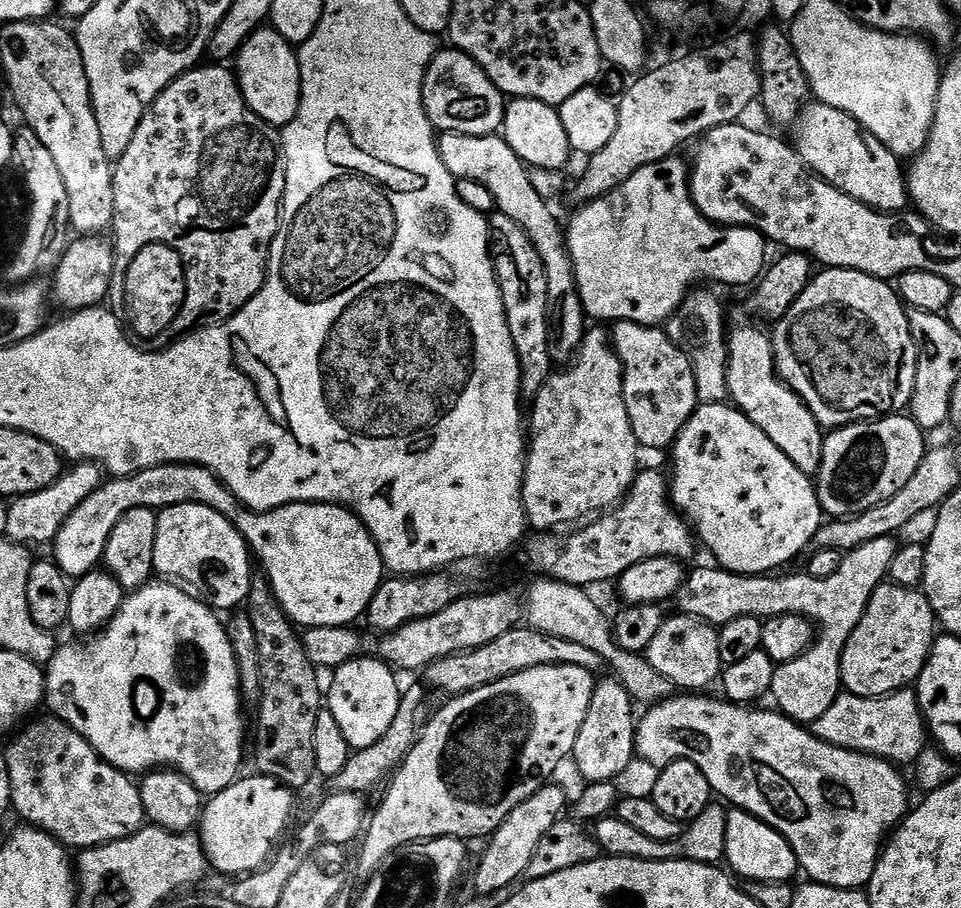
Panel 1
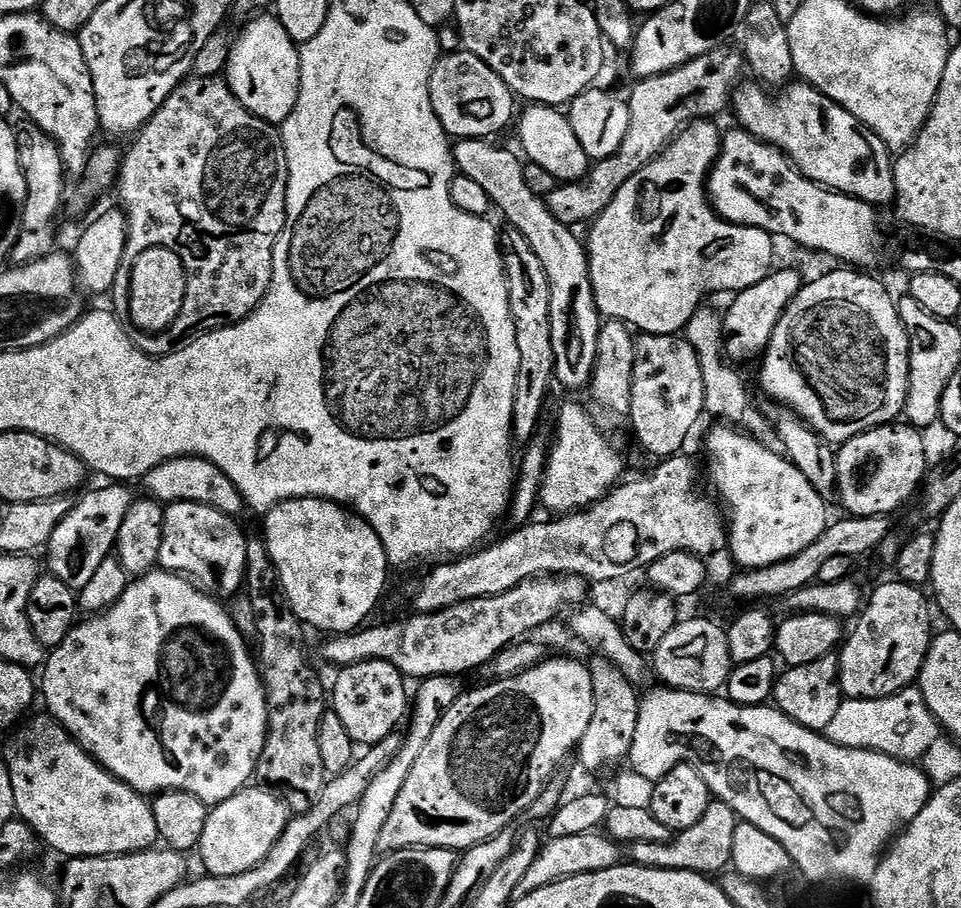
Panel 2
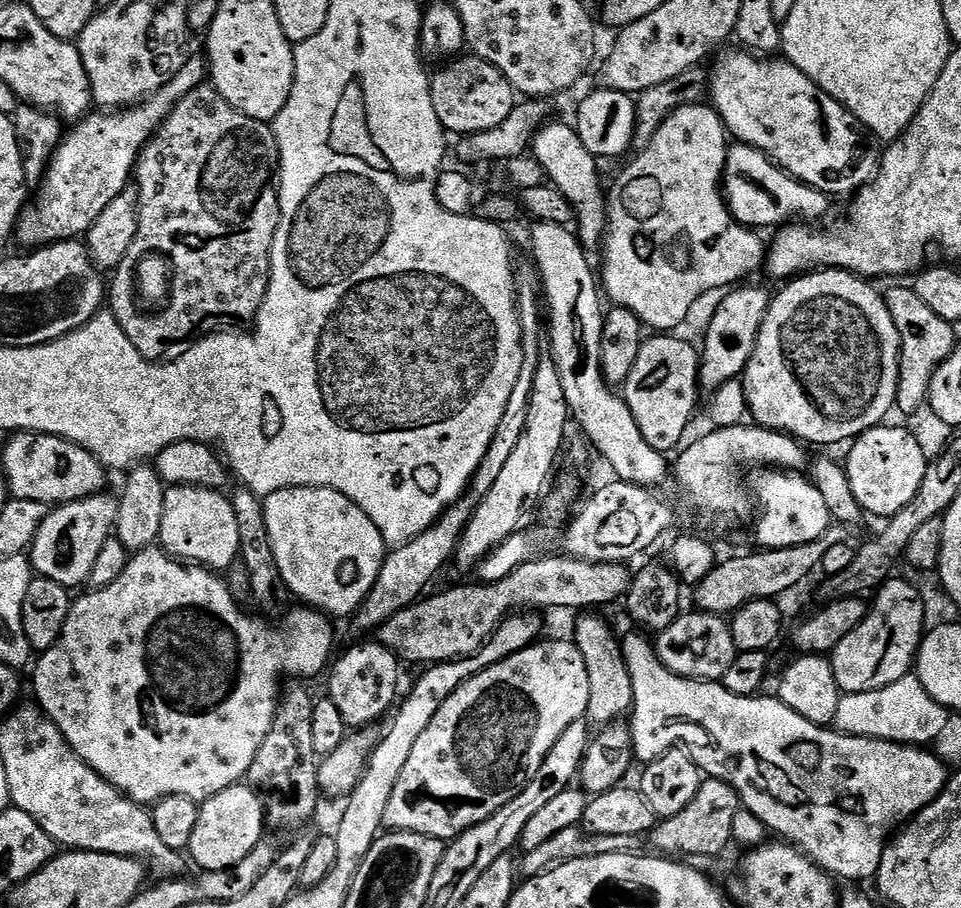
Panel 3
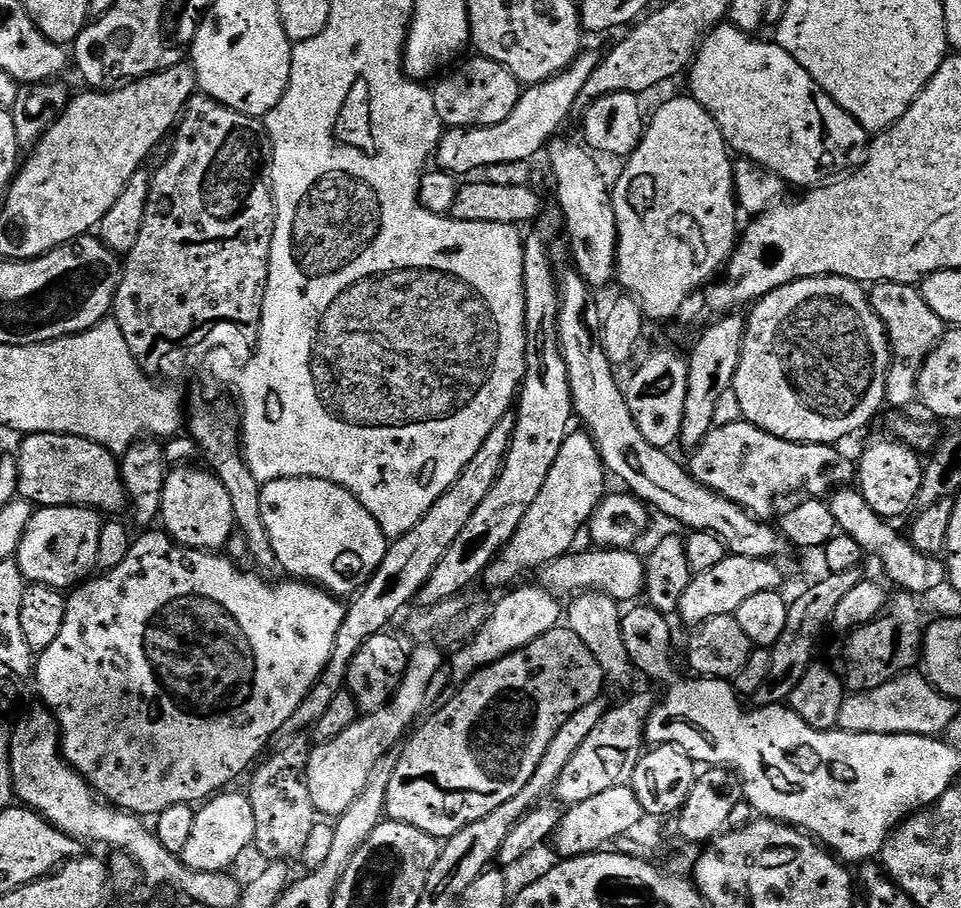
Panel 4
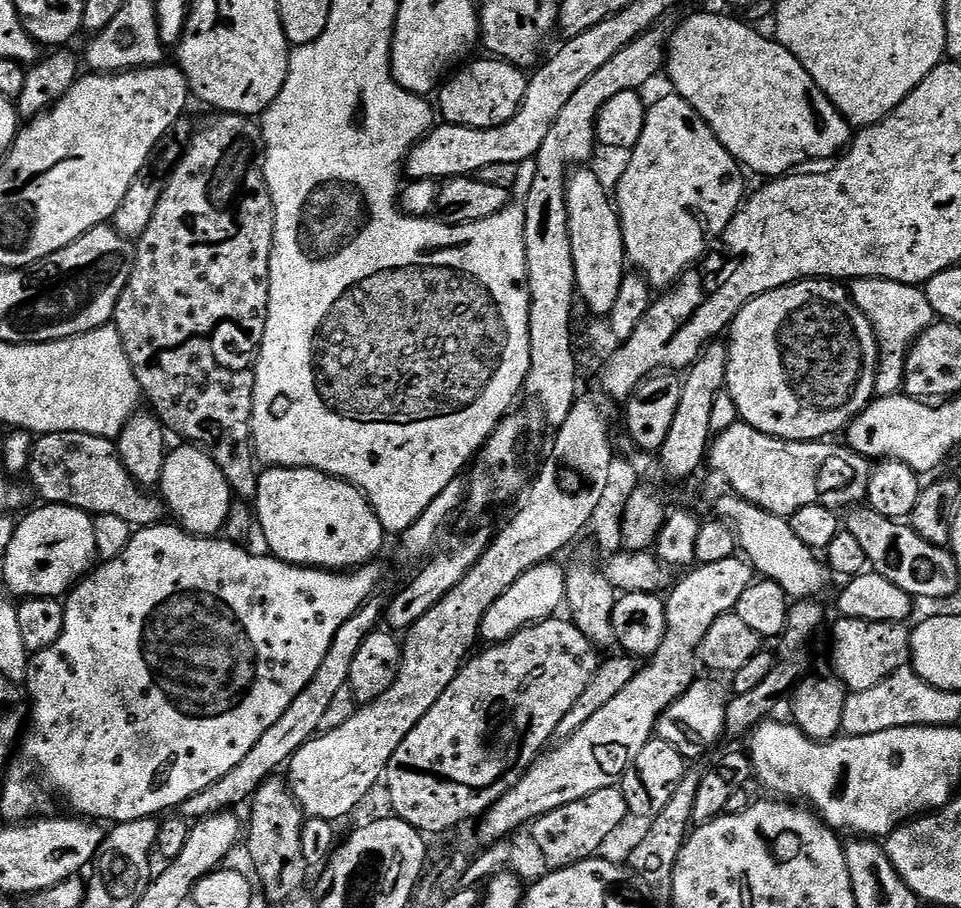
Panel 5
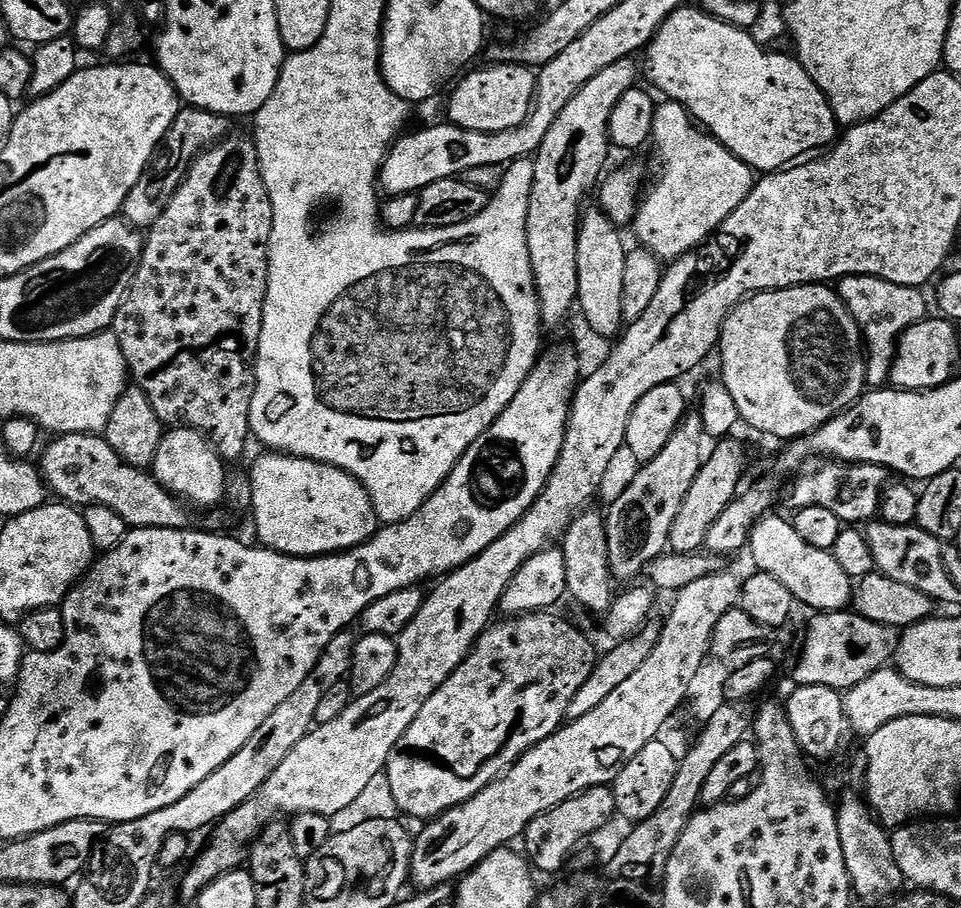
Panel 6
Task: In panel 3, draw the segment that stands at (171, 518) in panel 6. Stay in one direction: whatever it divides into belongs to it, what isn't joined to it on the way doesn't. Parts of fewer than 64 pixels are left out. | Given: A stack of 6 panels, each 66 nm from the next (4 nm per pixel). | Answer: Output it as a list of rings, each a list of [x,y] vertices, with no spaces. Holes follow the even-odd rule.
[[[18,432],[7,439],[2,478],[8,484],[11,499],[59,506],[98,496],[105,491],[106,469],[94,454],[90,454],[90,450],[66,438],[42,436],[39,432]]]

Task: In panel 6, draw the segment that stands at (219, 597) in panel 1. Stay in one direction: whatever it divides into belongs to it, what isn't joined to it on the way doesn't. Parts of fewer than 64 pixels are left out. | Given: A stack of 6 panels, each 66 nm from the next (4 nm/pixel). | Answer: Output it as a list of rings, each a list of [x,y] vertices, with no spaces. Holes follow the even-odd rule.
[[[173,427],[158,446],[150,471],[167,492],[174,493],[189,505],[212,508],[224,499],[225,461],[216,453],[208,437],[193,428]]]

